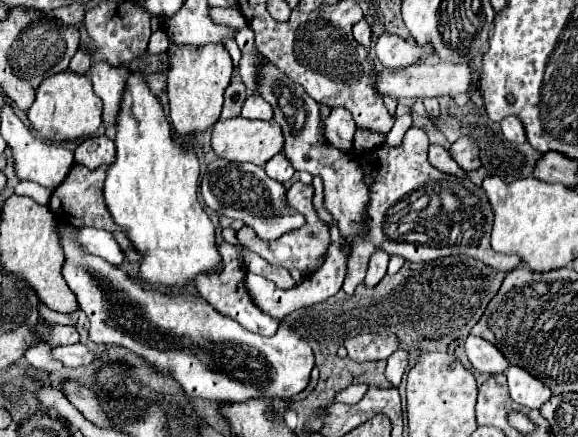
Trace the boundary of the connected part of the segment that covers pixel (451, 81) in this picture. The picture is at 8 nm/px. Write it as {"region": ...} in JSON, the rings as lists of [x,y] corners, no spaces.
{"region":[[[436,63],[436,65],[410,65],[408,69],[384,69],[378,77],[378,93],[380,95],[390,95],[394,99],[402,97],[442,97],[442,95],[456,95],[472,89],[472,103],[476,107],[484,105],[480,85],[472,83],[472,69],[466,63]]]}

